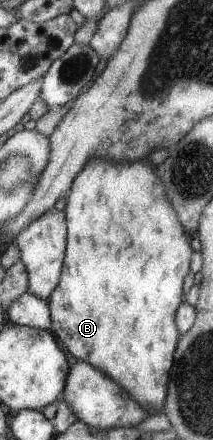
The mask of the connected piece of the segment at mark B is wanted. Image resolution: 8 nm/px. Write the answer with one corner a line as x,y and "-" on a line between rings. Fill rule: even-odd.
145,158
145,160
137,160
137,162
105,162
105,160
93,160
89,162
89,166
85,166
85,170
76,178
72,192
68,194
67,206
65,206
65,214
68,215
68,253
64,258
64,274
60,280
60,285
47,301
50,309
50,320
53,334
61,339
61,346
65,346
65,351
77,358
77,361
87,362
90,366
96,367
97,370
104,371
105,374
117,382
124,388
125,392
133,398
133,402
137,402
139,406
143,406
145,410
149,410
151,414
161,414
164,412
165,402
168,400
167,382
171,382
171,374
173,368
173,352
179,340
177,328
175,328
175,310
183,304
183,280
189,274
189,266
191,266
191,238
189,234
183,230
179,216
175,212
175,208
171,206
171,202
167,200
165,194
165,186
161,182
161,178
155,174
155,166

